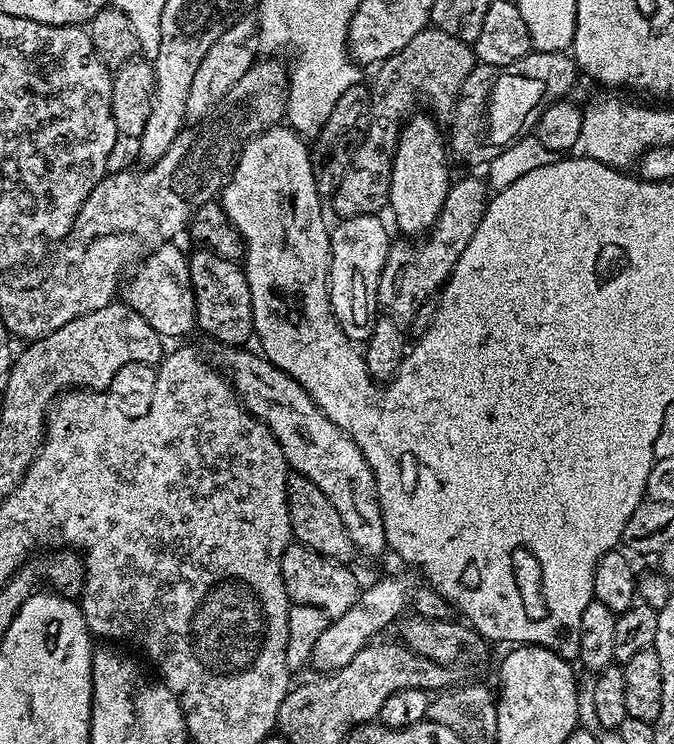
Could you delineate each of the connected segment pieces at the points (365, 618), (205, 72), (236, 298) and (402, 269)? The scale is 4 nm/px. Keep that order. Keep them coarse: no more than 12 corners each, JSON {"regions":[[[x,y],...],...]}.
{"regions":[[[404,576],[365,587],[314,645],[311,667],[337,672],[410,604]],[[245,14],[220,35],[190,82],[185,117],[203,120],[257,59]],[[188,256],[196,328],[220,346],[254,336],[248,279],[235,260]],[[468,176],[415,242],[389,247],[376,298],[395,319],[443,289],[490,191]]]}

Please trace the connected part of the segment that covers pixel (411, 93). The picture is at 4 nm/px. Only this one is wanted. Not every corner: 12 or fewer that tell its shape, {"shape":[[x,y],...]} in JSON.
{"shape":[[431,26],[380,61],[372,123],[337,217],[388,208],[400,129],[420,96],[451,113],[473,45]]}

